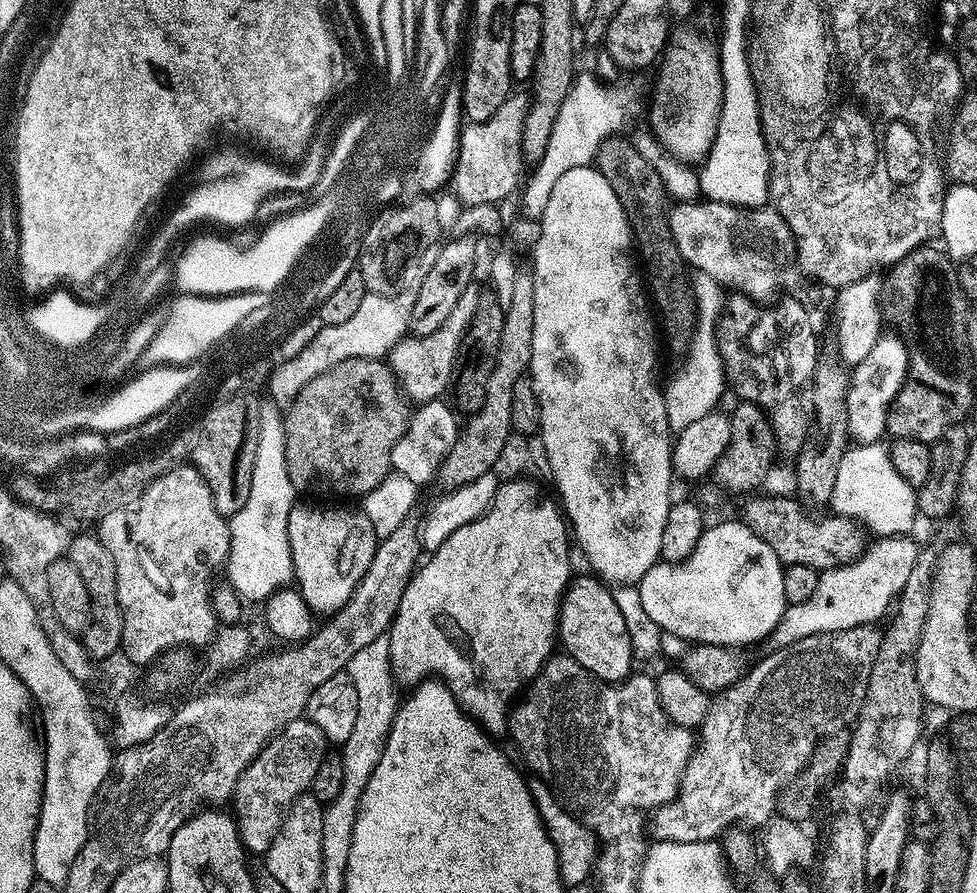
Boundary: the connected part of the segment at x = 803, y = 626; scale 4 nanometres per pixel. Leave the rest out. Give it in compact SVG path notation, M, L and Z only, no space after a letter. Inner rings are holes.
M905 534L873 539L854 563L821 571L813 596L807 602L785 607L778 626L772 631L771 647L785 648L810 634L850 630L854 626L876 624L880 619L883 621L899 597L902 586L906 586L906 577L910 570L914 570L918 544L912 538Z

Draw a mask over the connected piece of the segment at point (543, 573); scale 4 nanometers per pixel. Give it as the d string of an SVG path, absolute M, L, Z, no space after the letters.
M508 480L497 483L496 492L492 495L490 506L474 522L454 530L442 546L438 546L431 553L428 561L417 567L412 574L412 581L406 586L402 594L402 602L398 606L396 616L392 620L392 626L387 633L388 655L392 657L392 675L396 677L401 685L415 685L425 679L429 674L439 678L447 684L452 691L452 697L460 703L461 708L493 738L500 738L508 732L508 717L514 701L527 689L532 680L542 670L542 666L548 661L548 657L553 655L555 645L558 640L558 621L560 619L560 601L564 598L564 589L570 583L568 576L568 540L570 544L570 532L566 527L565 517L558 507L557 501L548 496L532 480Z

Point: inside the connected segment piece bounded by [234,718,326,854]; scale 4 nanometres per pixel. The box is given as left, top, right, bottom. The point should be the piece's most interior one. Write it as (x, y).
(282, 771)

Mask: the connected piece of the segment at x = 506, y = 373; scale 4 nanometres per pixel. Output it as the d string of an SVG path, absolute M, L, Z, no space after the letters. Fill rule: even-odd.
M517 271L506 300L502 342L498 346L498 358L490 374L490 382L486 382L486 402L482 410L467 417L468 425L459 429L454 446L440 468L439 477L452 488L469 484L474 482L474 478L482 478L482 474L492 472L508 444L508 436L513 435L510 397L514 394L514 382L529 371L534 346L534 278L531 271Z

